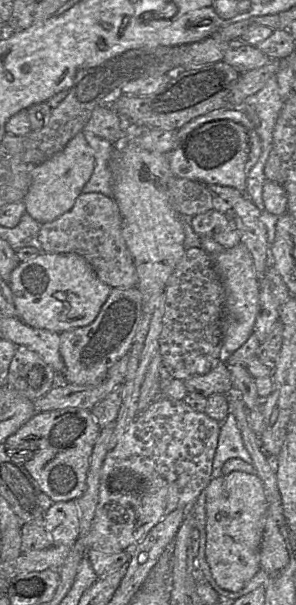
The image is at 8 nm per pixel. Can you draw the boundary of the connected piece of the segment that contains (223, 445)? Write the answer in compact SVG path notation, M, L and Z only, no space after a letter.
M229 413L221 423L218 444L212 463L215 475L223 475L224 473L223 471L220 473L220 469L227 460L233 458L240 458L251 463L251 456L244 445L237 420L232 413Z

